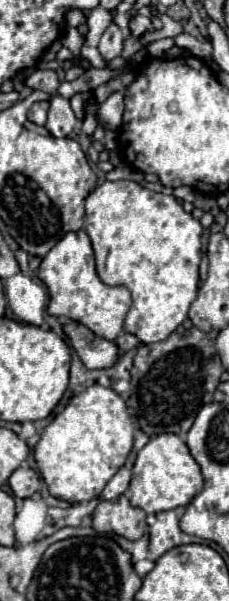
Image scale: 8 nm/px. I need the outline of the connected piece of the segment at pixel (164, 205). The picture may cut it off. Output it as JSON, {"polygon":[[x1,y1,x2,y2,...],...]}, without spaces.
{"polygon":[[106,180,86,198,84,230,92,240,100,280,108,286,126,286,132,292,132,308,126,316,124,330,134,334,142,344,166,340,188,318,188,308,198,294,200,222,192,214,186,214,174,196,152,192,132,180]]}

